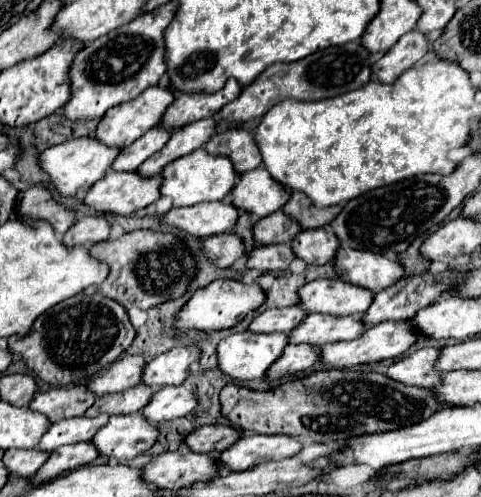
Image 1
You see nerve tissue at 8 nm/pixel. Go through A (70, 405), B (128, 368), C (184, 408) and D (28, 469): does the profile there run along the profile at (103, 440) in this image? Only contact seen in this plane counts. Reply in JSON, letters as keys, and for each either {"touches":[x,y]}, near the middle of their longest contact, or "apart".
{"A":"apart","B":"apart","C":{"touches":[148,419]},"D":"apart"}

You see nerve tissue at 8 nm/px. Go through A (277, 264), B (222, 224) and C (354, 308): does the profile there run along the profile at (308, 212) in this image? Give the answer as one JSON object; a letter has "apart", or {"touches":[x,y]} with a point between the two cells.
{"A":"apart","B":"apart","C":"apart"}

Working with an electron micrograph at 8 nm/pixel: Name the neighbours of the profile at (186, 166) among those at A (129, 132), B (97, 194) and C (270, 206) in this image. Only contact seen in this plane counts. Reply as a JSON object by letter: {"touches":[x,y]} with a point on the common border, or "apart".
{"A":"apart","B":{"touches":[161,185]},"C":{"touches":[234,185]}}

